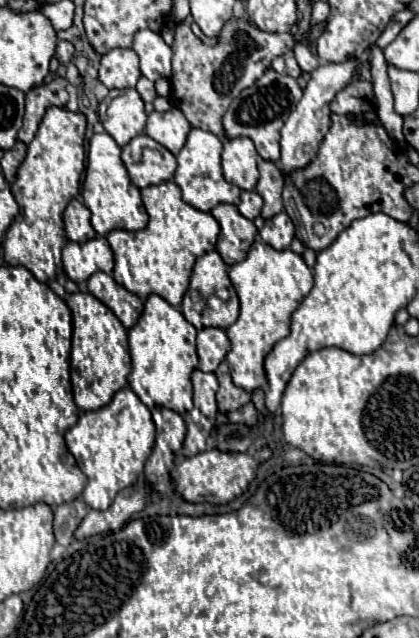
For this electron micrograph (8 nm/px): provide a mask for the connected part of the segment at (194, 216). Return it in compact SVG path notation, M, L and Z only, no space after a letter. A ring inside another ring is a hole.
M173 180L143 188L141 198L149 214L147 228L137 232L113 230L107 236L107 242L115 254L113 278L141 300L149 294L159 294L169 304L179 306L189 288L195 260L207 250L215 250L221 226L209 212L201 212L183 202L181 188Z

